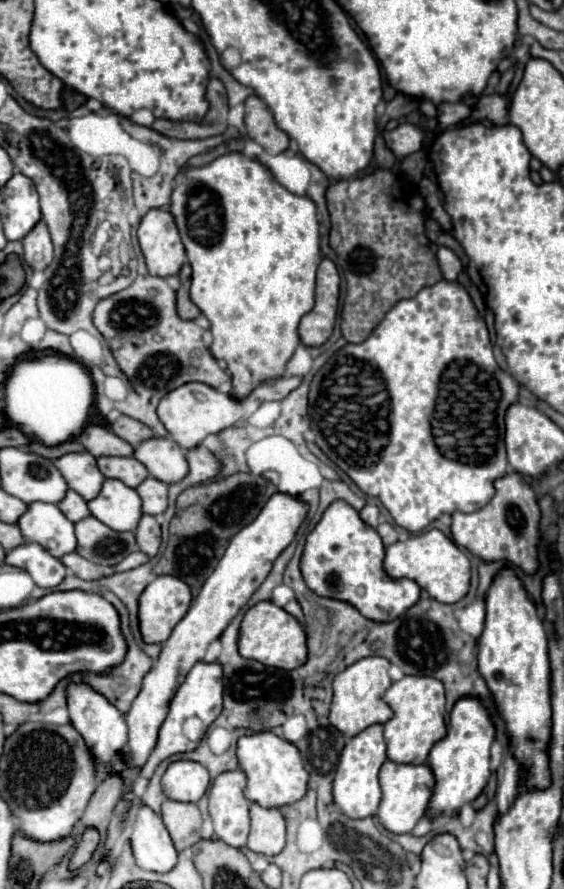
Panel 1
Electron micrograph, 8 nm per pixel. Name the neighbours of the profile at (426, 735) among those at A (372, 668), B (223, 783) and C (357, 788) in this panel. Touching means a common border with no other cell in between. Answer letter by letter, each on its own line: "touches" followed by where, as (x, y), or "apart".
A: touches (388, 705)
B: apart
C: touches (385, 741)

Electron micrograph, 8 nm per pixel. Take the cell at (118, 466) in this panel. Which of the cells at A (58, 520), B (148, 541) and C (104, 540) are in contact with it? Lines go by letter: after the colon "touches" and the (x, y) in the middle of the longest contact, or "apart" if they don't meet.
A: apart
B: apart
C: apart

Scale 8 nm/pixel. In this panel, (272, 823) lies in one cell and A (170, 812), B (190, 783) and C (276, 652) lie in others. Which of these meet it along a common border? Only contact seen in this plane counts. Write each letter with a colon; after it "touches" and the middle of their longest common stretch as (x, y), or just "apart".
A: apart
B: apart
C: apart

